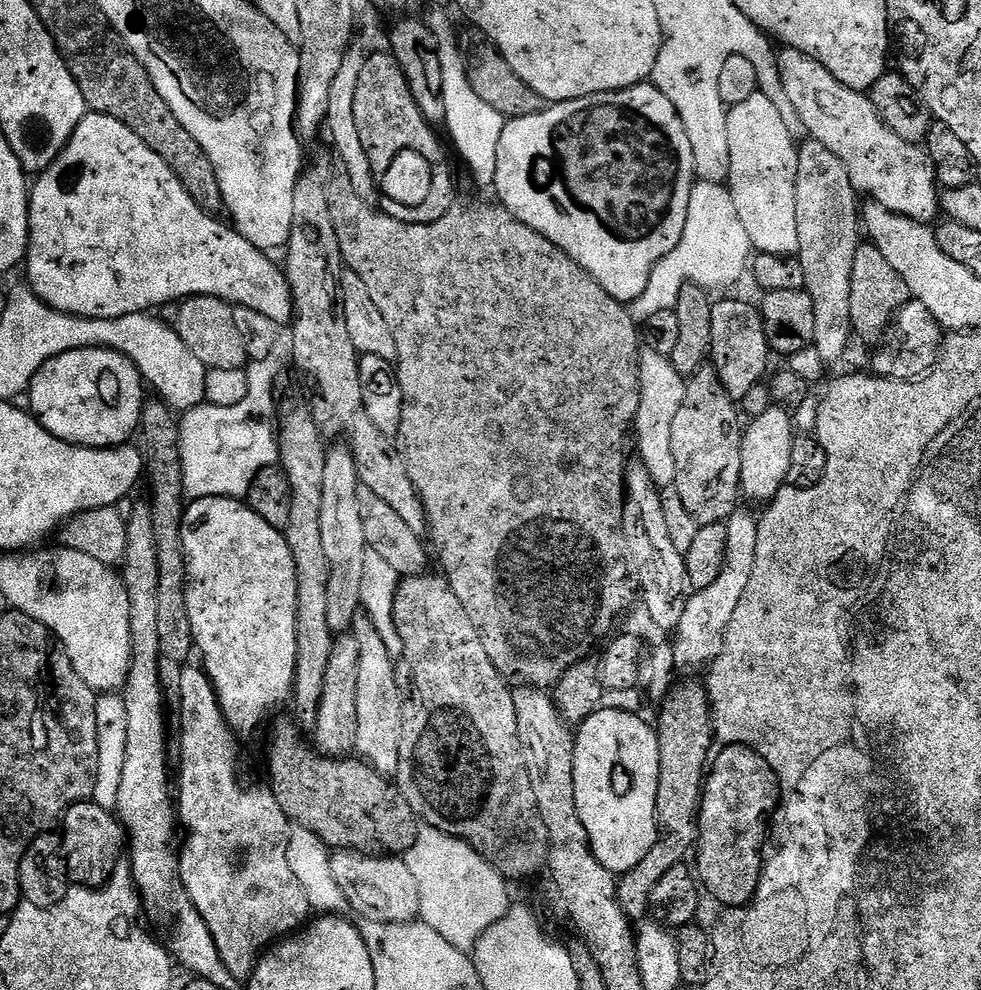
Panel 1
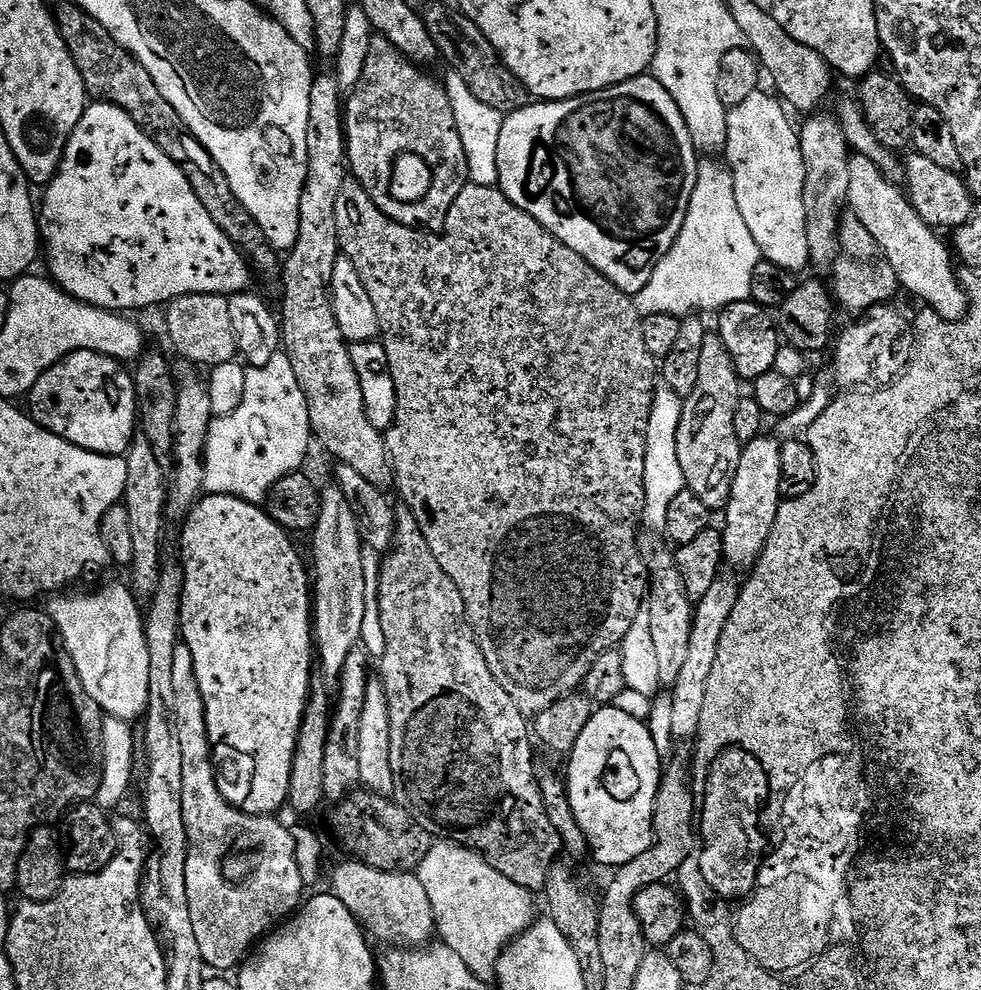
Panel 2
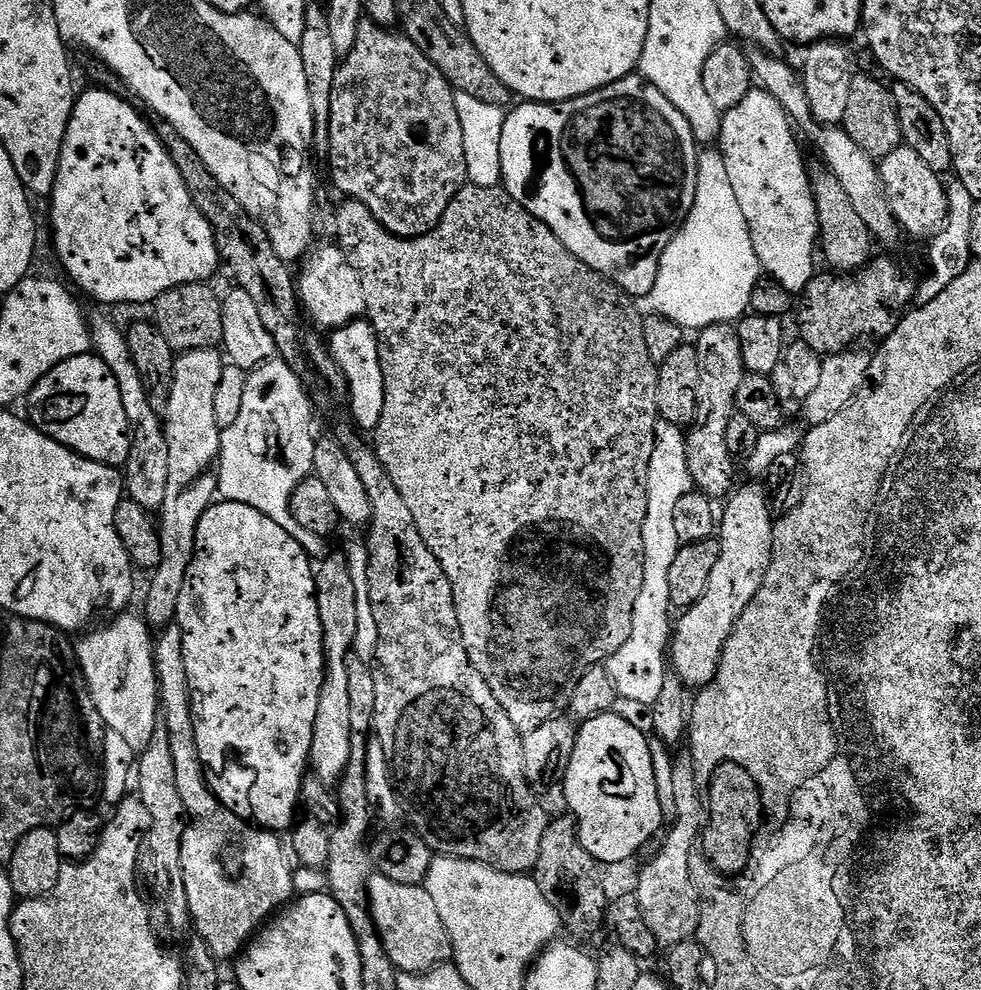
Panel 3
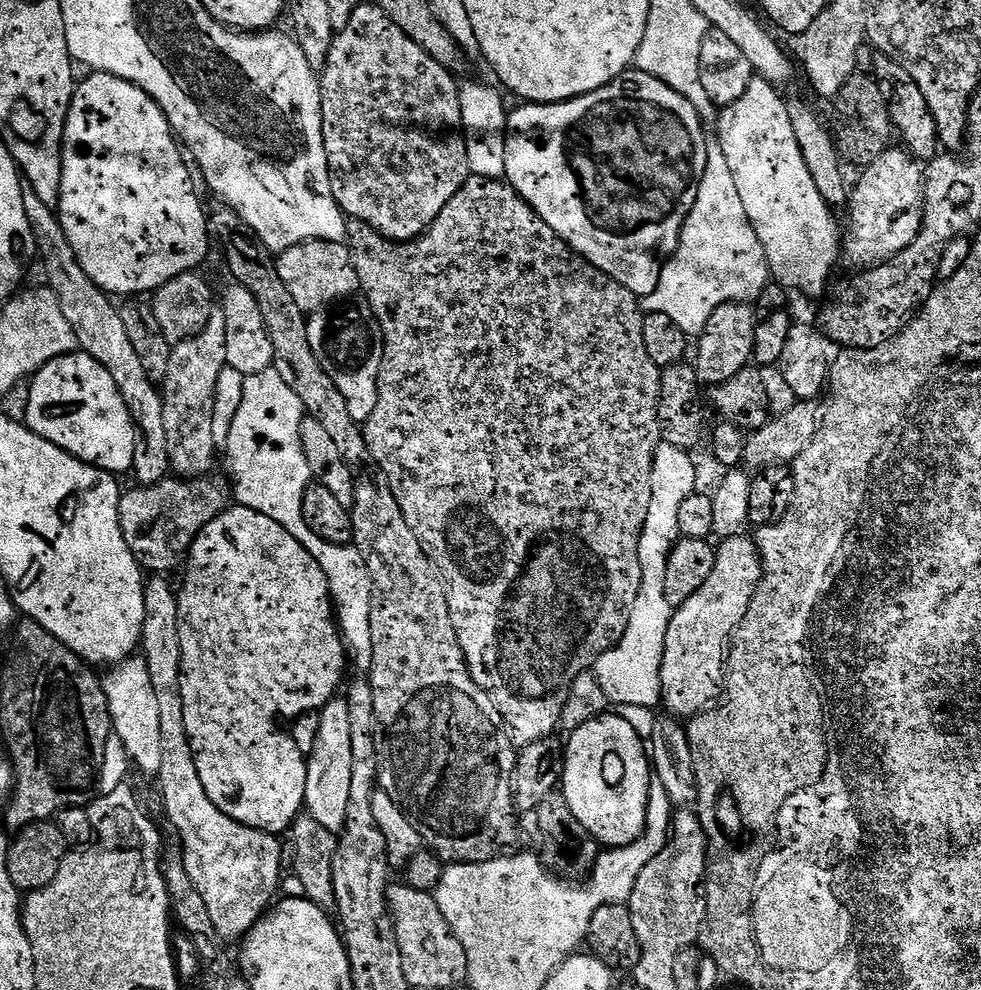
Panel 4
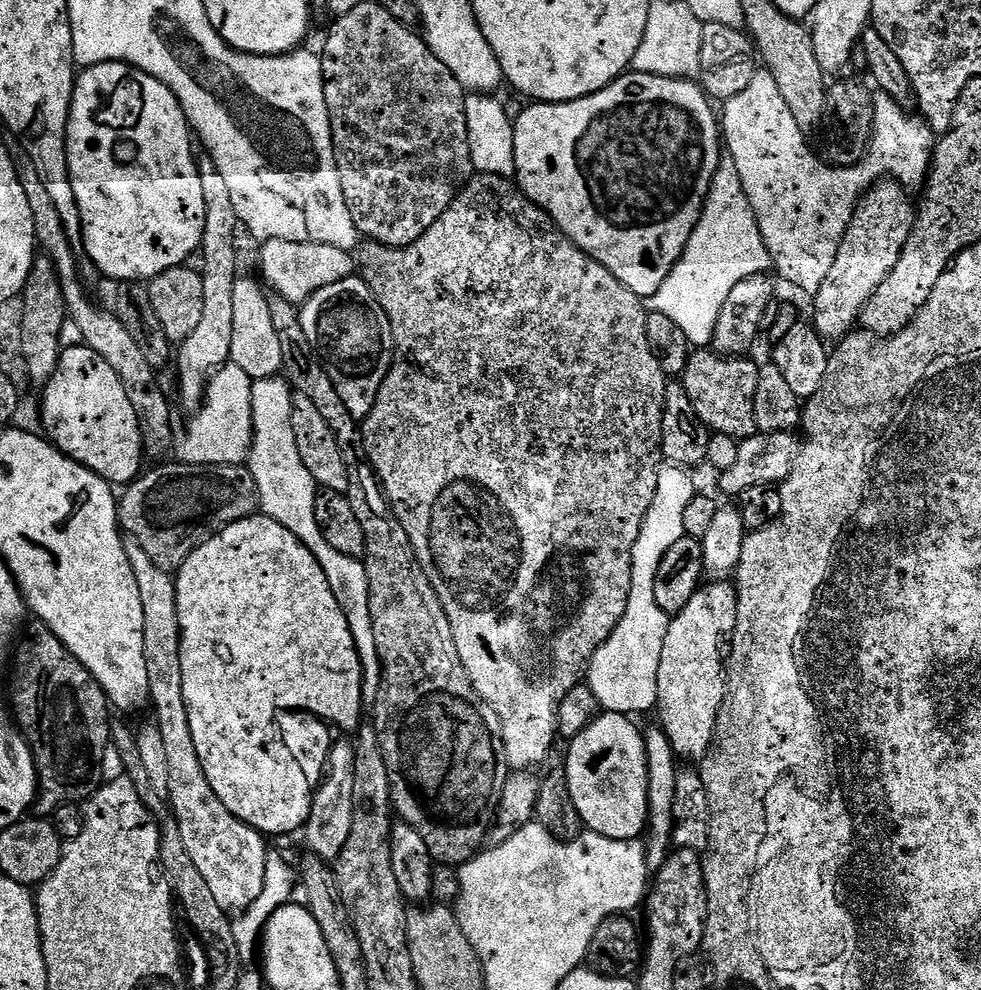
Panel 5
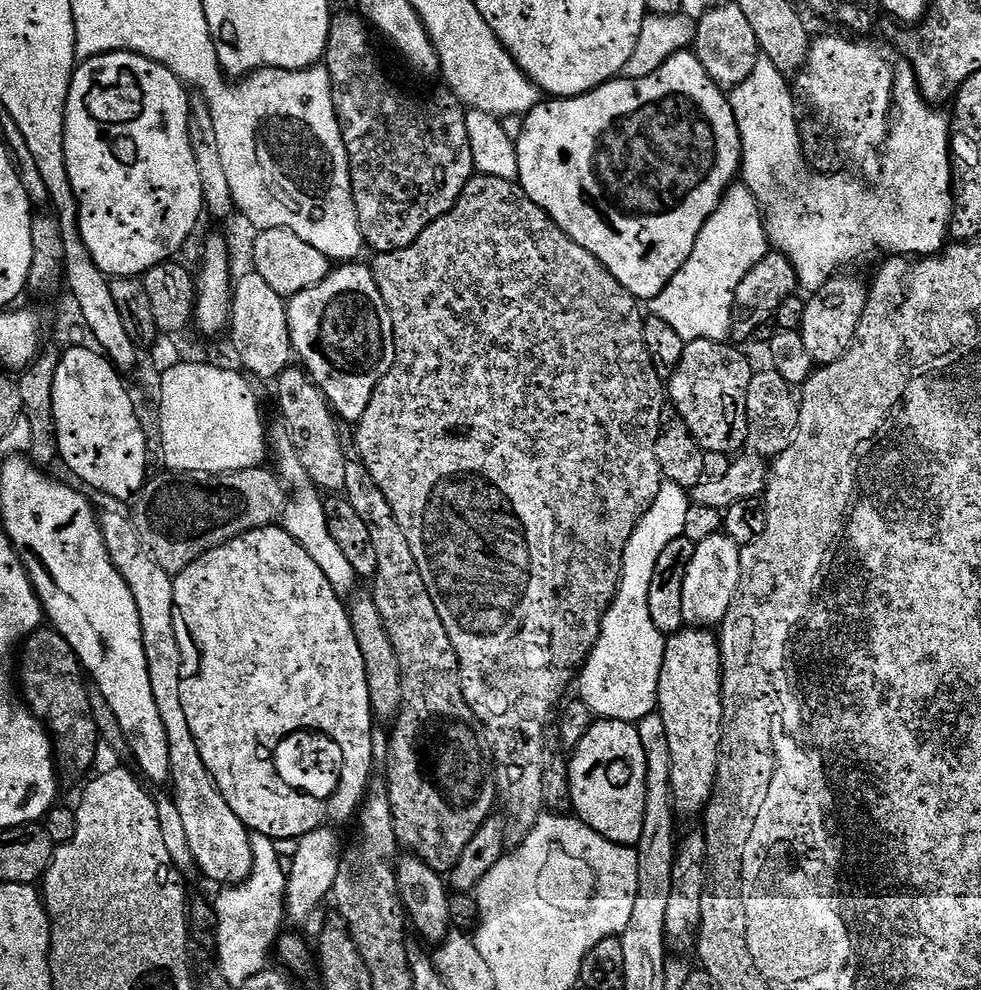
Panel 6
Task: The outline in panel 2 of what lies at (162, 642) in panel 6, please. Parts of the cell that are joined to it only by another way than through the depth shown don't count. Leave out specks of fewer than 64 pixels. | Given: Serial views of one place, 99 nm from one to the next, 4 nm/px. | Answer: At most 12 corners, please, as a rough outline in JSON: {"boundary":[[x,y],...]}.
{"boundary":[[174,650],[186,891],[228,974],[299,909],[296,838],[222,798],[194,654]]}

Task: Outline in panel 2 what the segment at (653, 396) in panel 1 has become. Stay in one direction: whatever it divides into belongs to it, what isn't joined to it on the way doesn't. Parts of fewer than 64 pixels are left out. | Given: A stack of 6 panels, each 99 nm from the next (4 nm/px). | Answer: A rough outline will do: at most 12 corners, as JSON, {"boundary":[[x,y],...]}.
{"boundary":[[657,387],[646,426],[645,525],[663,533],[686,491],[678,462],[684,400]]}

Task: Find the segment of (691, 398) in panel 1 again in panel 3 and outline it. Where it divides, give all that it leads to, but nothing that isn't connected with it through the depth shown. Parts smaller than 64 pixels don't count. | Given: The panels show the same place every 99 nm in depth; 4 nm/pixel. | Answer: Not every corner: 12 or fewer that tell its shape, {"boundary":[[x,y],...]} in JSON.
{"boundary":[[732,324],[699,329],[693,485],[733,491],[726,426],[746,369]]}

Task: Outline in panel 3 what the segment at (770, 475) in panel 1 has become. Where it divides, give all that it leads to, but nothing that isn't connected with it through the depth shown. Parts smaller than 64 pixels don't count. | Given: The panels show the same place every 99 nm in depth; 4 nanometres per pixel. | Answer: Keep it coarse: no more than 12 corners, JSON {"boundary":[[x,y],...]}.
{"boundary":[[765,485],[727,497],[706,594],[674,624],[670,668],[711,684],[766,578],[774,513]]}

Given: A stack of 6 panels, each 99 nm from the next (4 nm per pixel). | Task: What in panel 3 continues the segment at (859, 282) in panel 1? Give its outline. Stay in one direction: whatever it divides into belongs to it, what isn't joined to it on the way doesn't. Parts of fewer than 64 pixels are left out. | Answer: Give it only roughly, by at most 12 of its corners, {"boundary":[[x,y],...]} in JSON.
{"boundary":[[823,162],[807,165],[818,248],[829,269],[856,274],[872,232]]}

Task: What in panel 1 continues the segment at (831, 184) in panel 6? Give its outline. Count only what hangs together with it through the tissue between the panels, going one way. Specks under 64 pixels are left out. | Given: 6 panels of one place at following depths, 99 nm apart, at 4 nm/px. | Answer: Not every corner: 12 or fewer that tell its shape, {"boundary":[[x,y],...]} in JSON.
{"boundary":[[760,91],[728,108],[726,187],[756,252],[798,248],[798,144]]}

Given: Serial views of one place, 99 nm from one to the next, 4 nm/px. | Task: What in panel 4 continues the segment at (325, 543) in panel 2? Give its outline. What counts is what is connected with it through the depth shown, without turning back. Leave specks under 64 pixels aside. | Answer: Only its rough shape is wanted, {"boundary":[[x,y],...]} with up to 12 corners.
{"boundary":[[350,706],[319,709],[304,808],[337,834],[350,807]]}

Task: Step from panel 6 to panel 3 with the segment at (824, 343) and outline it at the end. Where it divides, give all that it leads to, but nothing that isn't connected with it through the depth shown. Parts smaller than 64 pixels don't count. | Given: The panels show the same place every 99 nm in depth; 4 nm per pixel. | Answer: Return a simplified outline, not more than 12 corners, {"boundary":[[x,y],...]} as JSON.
{"boundary":[[914,150],[879,161],[889,210],[928,242],[947,222],[941,173]]}

